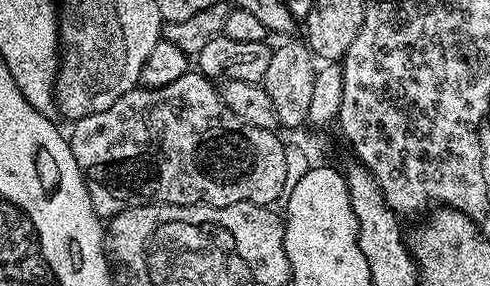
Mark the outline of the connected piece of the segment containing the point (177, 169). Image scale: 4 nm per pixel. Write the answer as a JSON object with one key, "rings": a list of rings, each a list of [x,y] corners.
{"rings":[[[188,71],[173,83],[159,87],[158,89],[147,89],[138,87],[123,95],[107,111],[92,113],[86,117],[78,117],[72,122],[73,134],[68,134],[67,140],[71,151],[75,155],[75,163],[79,163],[81,172],[85,175],[85,186],[91,195],[91,203],[95,207],[97,216],[102,219],[114,217],[117,213],[127,211],[131,207],[140,205],[206,205],[207,207],[231,207],[235,203],[255,203],[256,205],[274,204],[277,196],[286,192],[287,186],[287,159],[285,158],[286,142],[283,143],[271,129],[260,129],[251,127],[251,123],[243,123],[235,111],[231,111],[223,103],[221,94],[216,84],[212,85],[205,77],[200,77],[195,71]]]}

